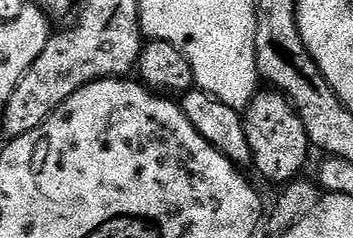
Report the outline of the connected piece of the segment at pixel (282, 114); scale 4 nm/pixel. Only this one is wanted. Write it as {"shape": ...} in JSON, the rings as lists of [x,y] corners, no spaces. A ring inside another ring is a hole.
{"shape":[[[265,88],[249,101],[249,107],[243,111],[247,144],[251,144],[253,165],[269,182],[288,184],[295,178],[302,177],[305,161],[309,158],[311,147],[309,137],[303,128],[303,120],[295,112],[284,94]]]}

